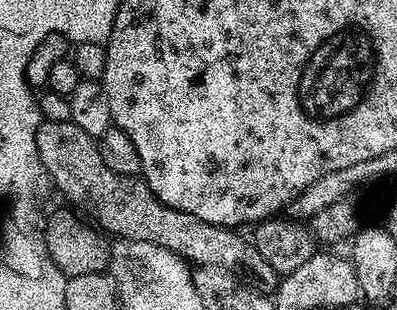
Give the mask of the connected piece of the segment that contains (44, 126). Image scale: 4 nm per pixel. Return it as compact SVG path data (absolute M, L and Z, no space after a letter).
M40 120L35 134L37 135L37 155L41 155L41 163L45 167L50 184L54 188L56 185L72 201L70 204L76 210L86 214L102 232L115 239L157 243L157 247L165 247L177 254L178 257L199 267L223 269L227 266L229 249L225 245L225 235L227 235L228 226L210 225L204 221L199 221L197 215L189 215L185 211L177 211L173 207L163 205L153 195L153 191L148 187L146 181L139 177L117 175L117 171L109 171L109 167L105 167L105 159L101 159L99 154L98 140L90 137L85 131L81 131L81 127L77 127L71 120Z

